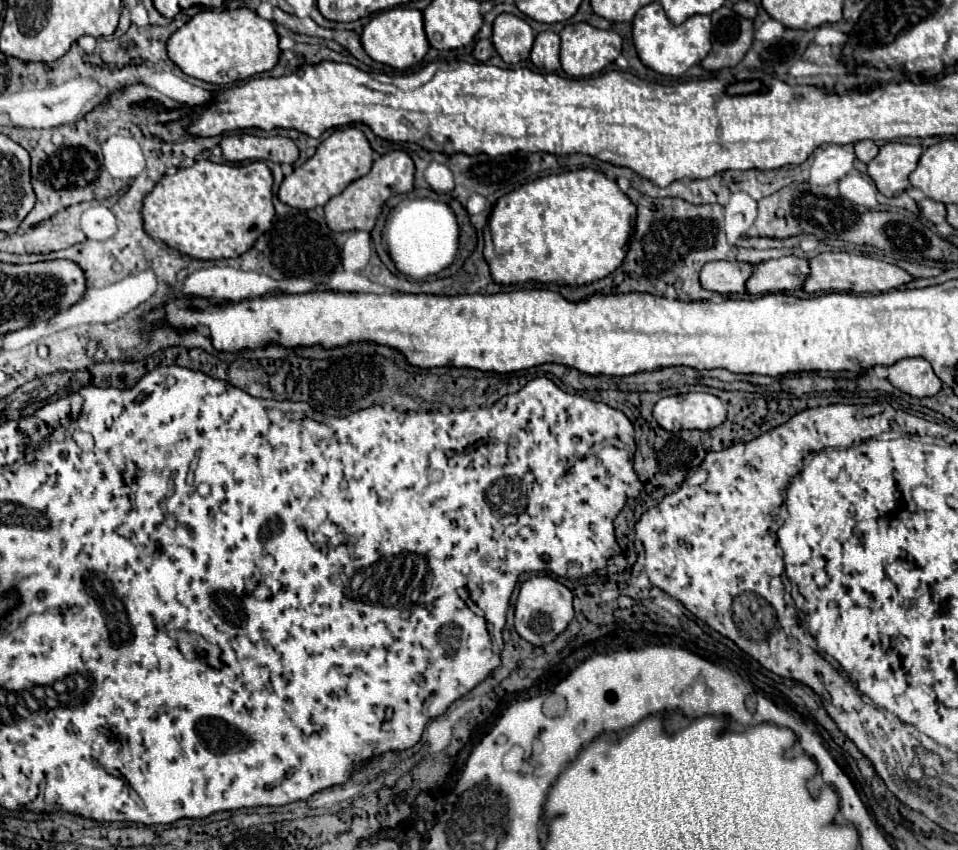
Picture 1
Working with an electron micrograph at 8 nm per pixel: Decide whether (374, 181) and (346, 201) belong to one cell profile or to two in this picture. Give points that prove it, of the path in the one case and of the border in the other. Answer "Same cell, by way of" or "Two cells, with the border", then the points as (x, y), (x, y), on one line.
Same cell, by way of (350, 204)

